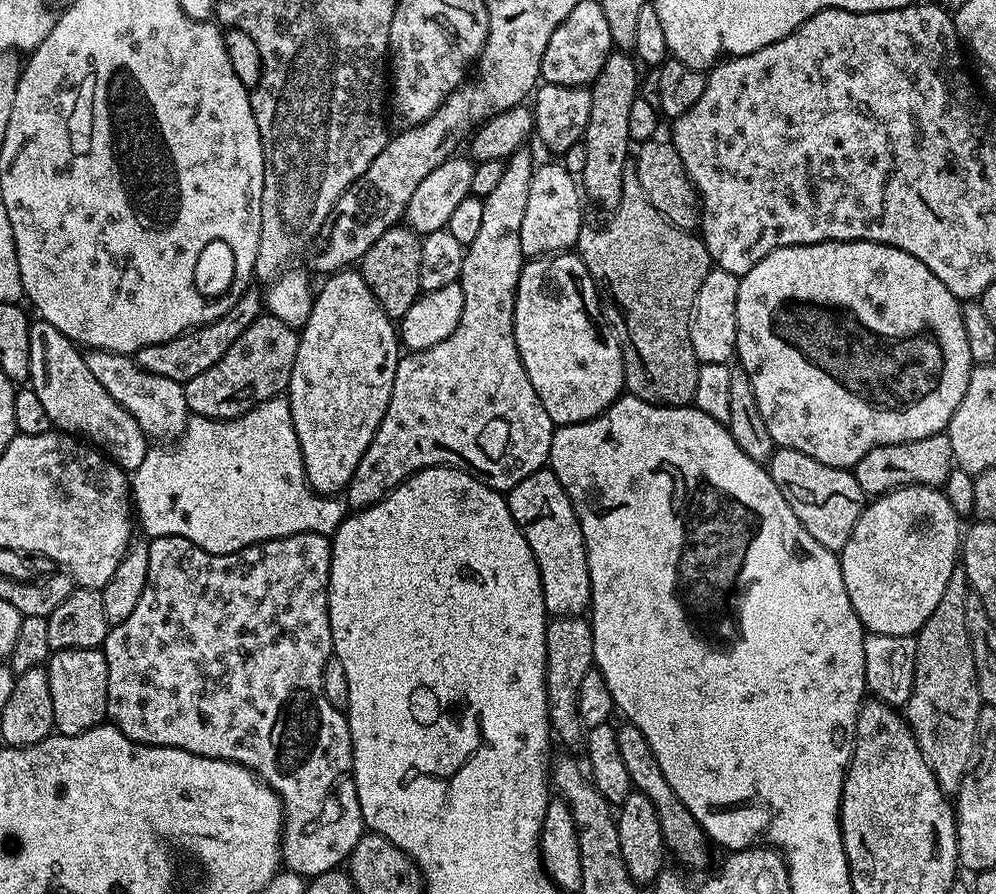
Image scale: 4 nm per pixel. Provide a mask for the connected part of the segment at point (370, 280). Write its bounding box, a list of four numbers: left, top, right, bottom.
[358,226,422,321]

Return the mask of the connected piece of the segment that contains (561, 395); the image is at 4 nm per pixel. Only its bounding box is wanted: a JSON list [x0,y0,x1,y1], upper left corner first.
[514,251,625,425]

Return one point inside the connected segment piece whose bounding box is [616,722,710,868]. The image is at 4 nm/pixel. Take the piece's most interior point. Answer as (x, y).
(682, 835)

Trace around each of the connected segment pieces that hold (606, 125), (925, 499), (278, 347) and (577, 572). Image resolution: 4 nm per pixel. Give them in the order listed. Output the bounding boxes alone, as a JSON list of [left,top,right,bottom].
[[582,52,638,206],[838,484,962,636],[183,314,299,420],[506,467,592,617]]

